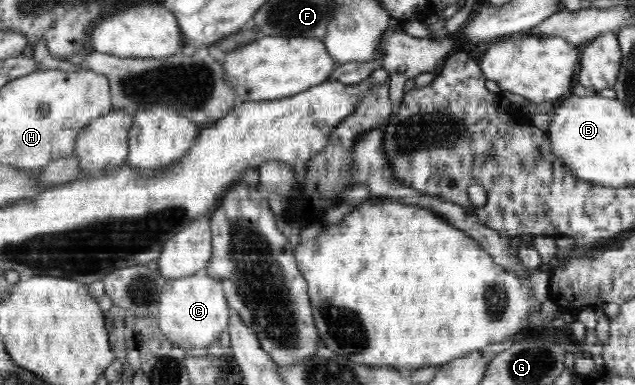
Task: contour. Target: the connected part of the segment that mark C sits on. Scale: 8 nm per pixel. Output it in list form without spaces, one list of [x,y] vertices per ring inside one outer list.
[[[203,270],[195,275],[167,281],[159,297],[156,322],[165,338],[183,350],[207,348],[215,343],[228,326],[230,307],[223,292],[223,281],[207,275]]]

